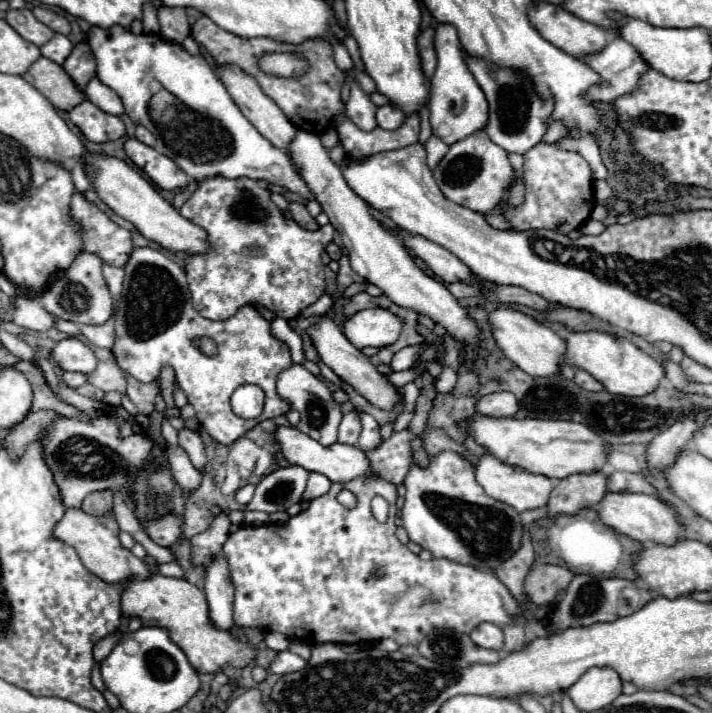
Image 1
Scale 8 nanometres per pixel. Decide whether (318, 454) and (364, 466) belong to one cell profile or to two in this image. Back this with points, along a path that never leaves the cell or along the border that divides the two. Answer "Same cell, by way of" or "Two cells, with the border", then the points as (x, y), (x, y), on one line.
Same cell, by way of (348, 465)

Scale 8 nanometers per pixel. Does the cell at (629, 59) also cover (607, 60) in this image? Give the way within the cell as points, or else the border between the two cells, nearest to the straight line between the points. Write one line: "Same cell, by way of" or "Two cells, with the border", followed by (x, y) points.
Same cell, by way of (618, 59)

